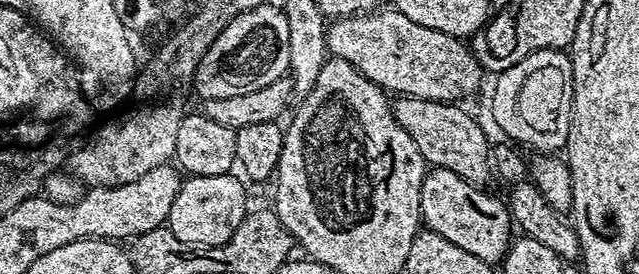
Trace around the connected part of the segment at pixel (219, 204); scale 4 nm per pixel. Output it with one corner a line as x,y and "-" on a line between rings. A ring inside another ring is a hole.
234,173
184,177
179,184
177,200
173,200
173,208
169,208
166,229
171,230
177,240
194,246
220,246
228,242
249,213
244,179
235,177

